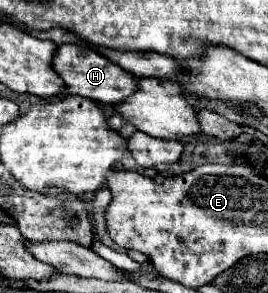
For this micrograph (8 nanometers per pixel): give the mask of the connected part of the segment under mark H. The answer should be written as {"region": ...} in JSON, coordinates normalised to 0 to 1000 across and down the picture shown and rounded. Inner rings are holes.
{"region":[[[228,150],[213,164],[213,184],[198,198],[198,225],[213,246],[228,246],[228,266],[257,294],[250,321],[295,321],[317,334],[347,334],[377,355],[444,355],[496,328],[496,314],[519,307],[519,266],[489,246],[459,239],[429,212],[414,212],[399,191],[369,184],[347,164],[287,157],[287,150]]]}

